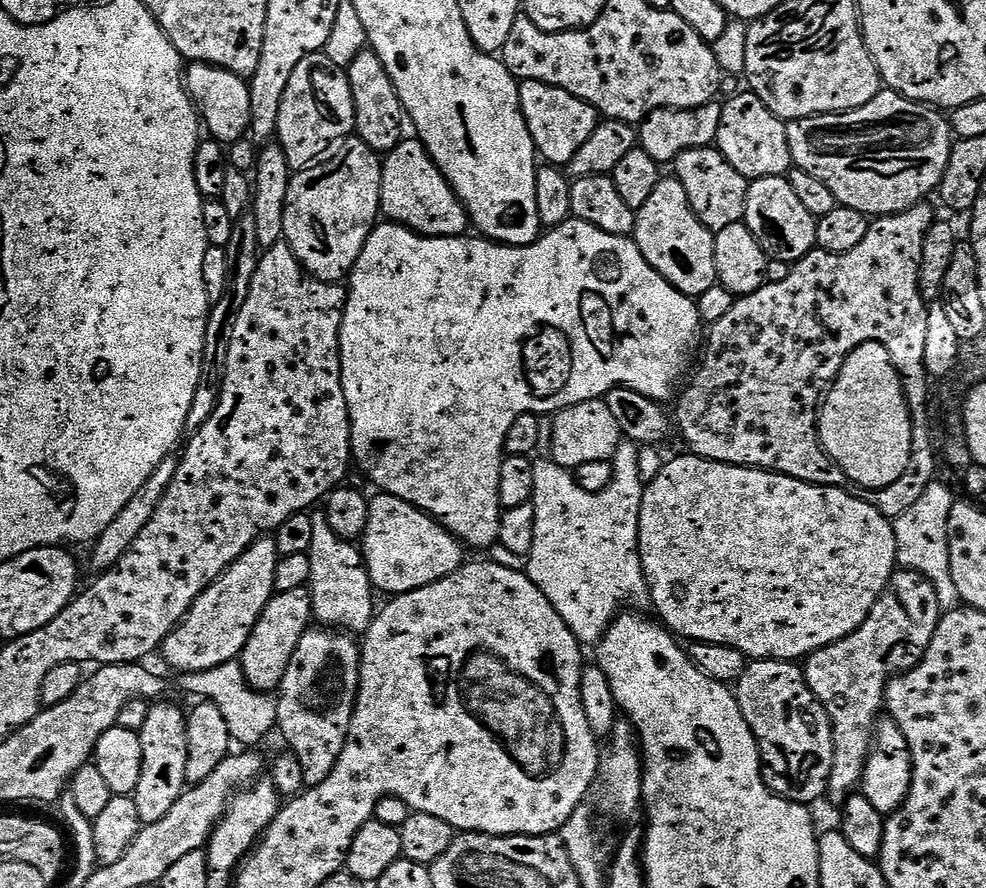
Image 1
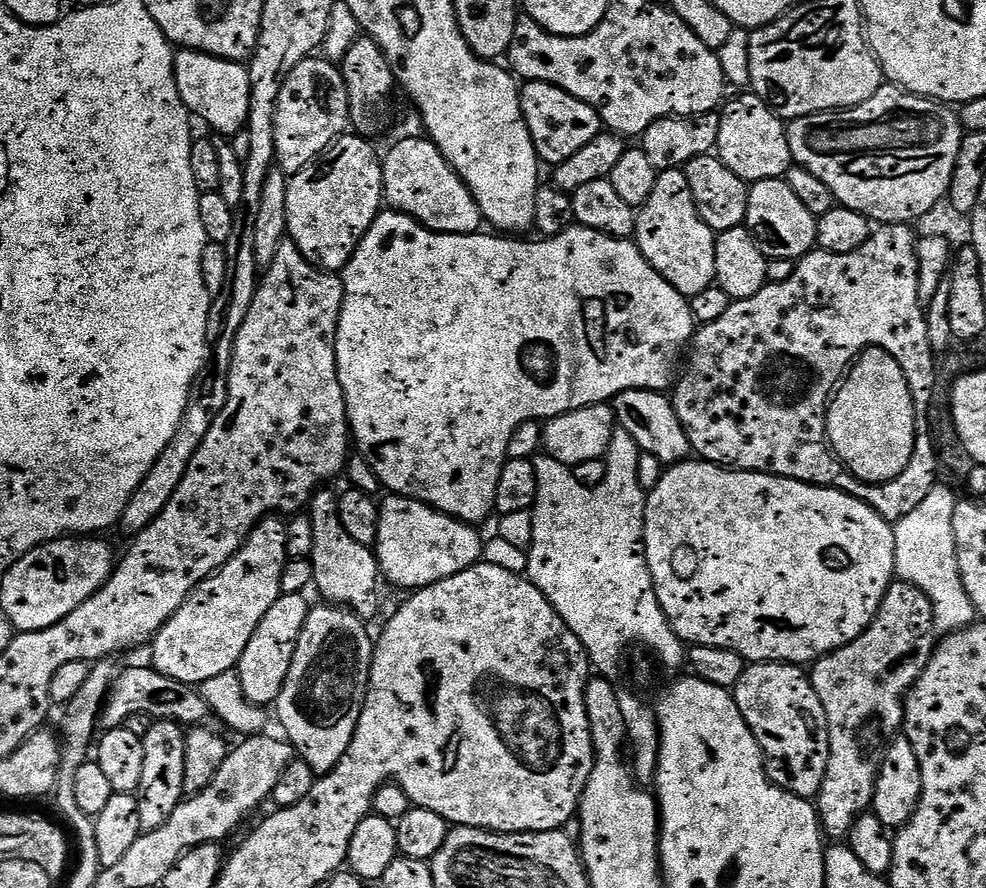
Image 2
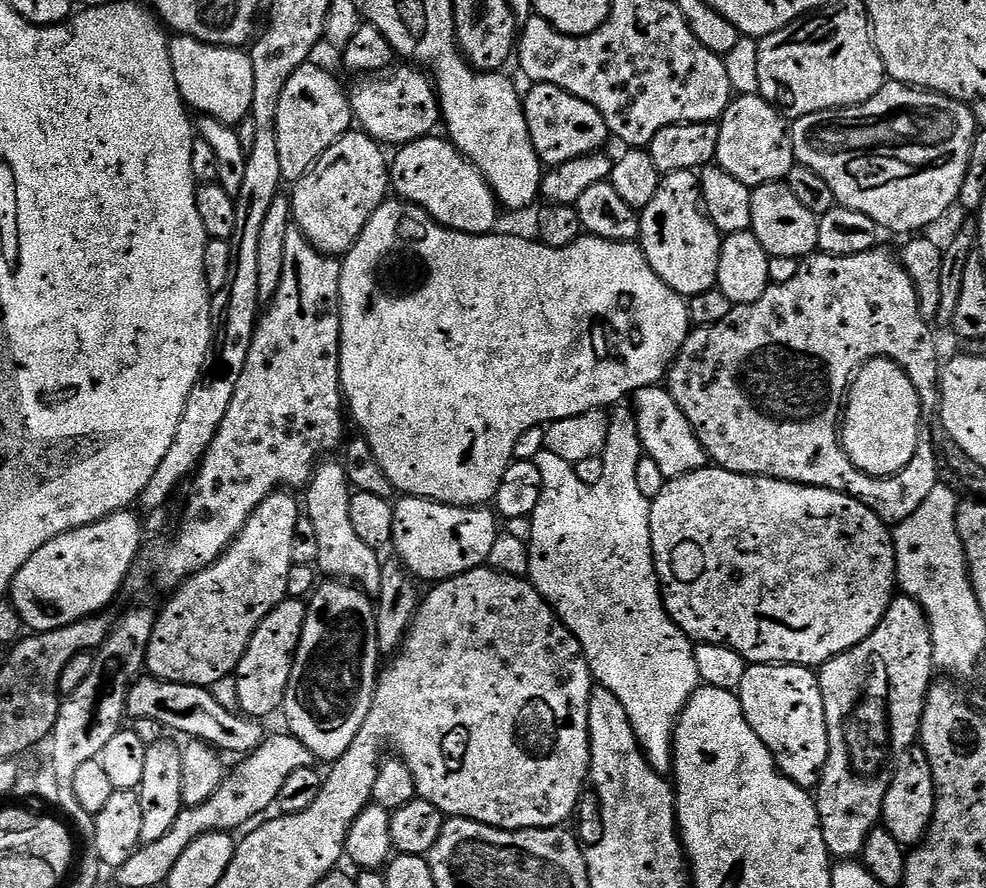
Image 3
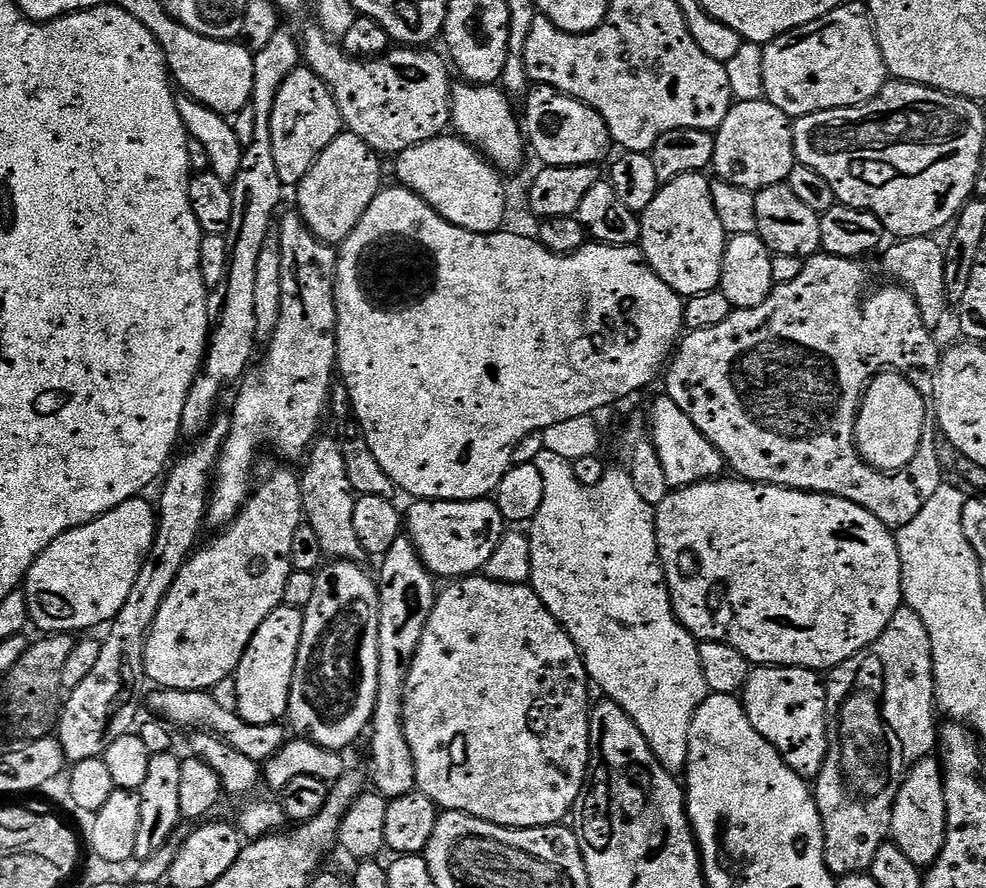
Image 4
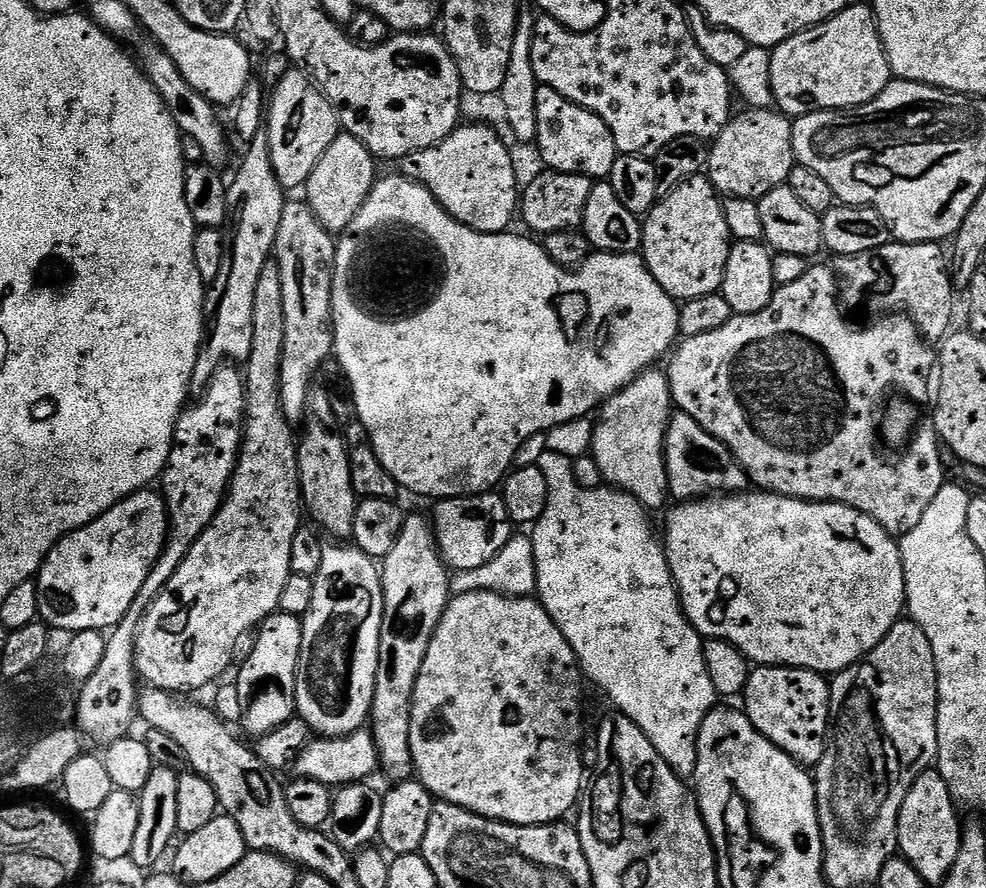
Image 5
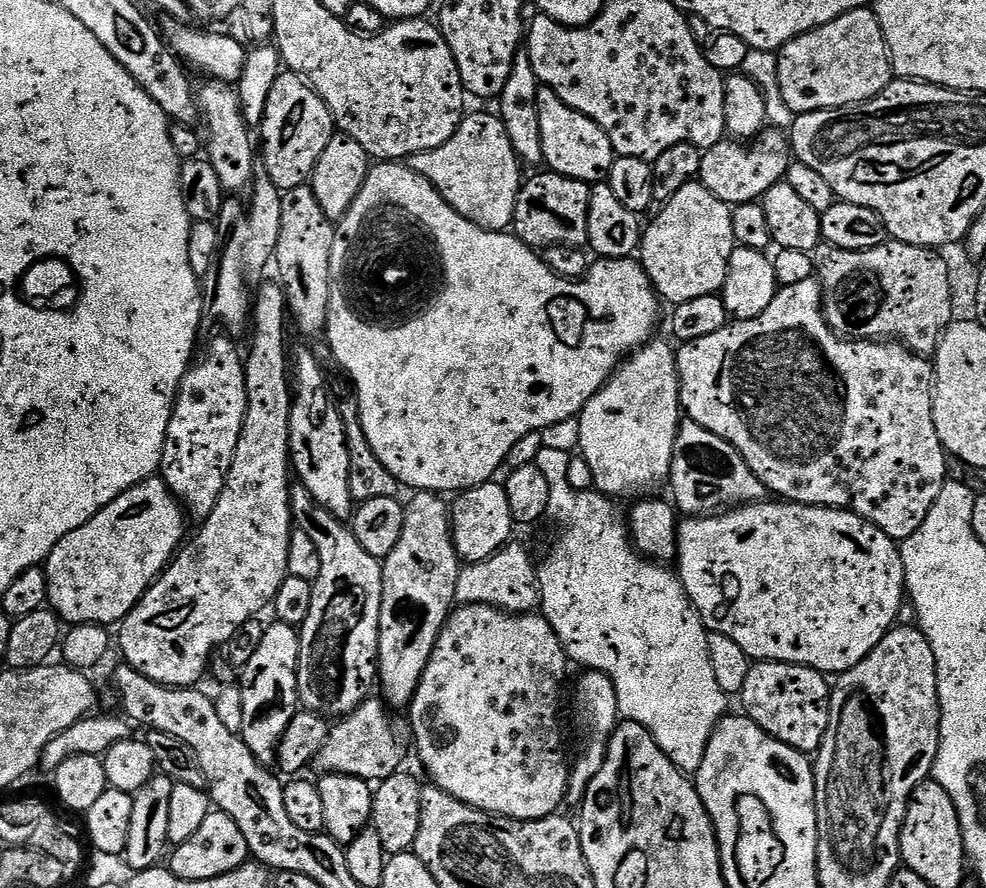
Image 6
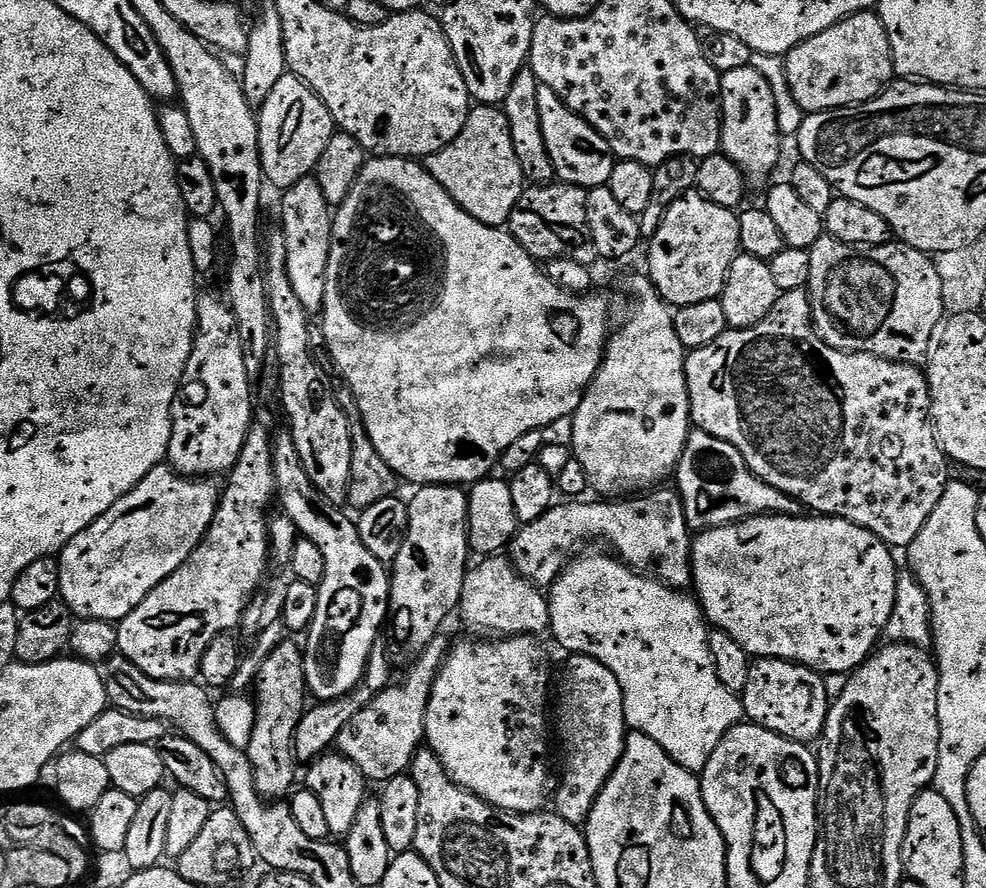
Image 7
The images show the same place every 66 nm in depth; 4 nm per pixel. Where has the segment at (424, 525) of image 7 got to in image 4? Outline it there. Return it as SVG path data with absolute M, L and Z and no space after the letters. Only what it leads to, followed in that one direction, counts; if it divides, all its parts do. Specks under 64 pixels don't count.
M401 534L394 542L394 546L390 546L390 550L379 561L380 576L378 575L378 587L380 589L380 613L378 614L378 694L376 695L376 705L374 706L374 714L370 725L370 736L372 732L372 784L371 787L385 800L390 801L394 798L402 798L402 794L410 794L417 791L416 771L414 770L414 754L410 750L410 746L406 742L404 734L404 683L408 677L408 671L412 665L414 654L418 650L418 642L422 642L422 630L426 628L426 622L430 618L430 610L434 610L434 602L438 595L438 584L431 572L425 568L424 563L420 561L420 555L416 552L407 535Z

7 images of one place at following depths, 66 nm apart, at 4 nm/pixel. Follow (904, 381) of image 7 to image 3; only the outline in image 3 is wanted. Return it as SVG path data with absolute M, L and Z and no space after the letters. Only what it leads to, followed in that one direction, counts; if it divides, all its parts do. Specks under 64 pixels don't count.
M881 246L872 248L869 252L854 254L853 256L826 256L823 254L813 254L803 261L794 278L790 282L781 284L769 283L766 294L758 298L758 302L749 304L737 304L722 318L722 322L712 324L708 328L697 327L689 331L686 342L682 346L680 355L676 357L670 371L666 376L666 387L672 393L674 402L686 414L698 442L702 442L704 453L708 455L709 461L717 468L725 468L738 474L747 476L769 476L775 480L785 480L795 484L805 484L811 488L830 488L835 492L845 492L846 495L854 497L855 500L862 502L868 509L875 512L885 525L895 526L902 523L922 502L929 496L930 491L937 488L938 480L938 450L934 443L931 427L921 427L919 444L911 462L900 471L896 476L876 479L870 477L860 469L853 466L841 443L840 425L842 421L842 409L845 407L849 382L857 375L857 372L868 360L876 357L888 357L903 370L907 378L912 382L919 394L919 400L923 415L930 416L939 409L939 378L942 365L939 362L938 354L935 352L935 335L933 329L928 329L929 321L920 310L920 299L916 293L914 282L910 278L908 271L904 269L903 263L896 260L886 250L887 247Z

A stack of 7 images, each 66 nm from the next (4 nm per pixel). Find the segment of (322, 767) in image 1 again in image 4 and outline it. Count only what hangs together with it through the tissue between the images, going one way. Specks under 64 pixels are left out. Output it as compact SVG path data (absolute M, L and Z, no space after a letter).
M336 560L335 562L328 562L323 565L316 572L316 581L314 582L314 598L310 598L310 602L307 606L303 608L304 613L304 625L302 626L302 642L298 646L298 662L294 666L294 682L290 686L290 702L288 703L288 714L286 717L287 723L290 725L292 723L292 728L297 737L303 738L305 740L313 740L315 744L318 746L322 746L323 748L331 748L333 750L348 750L348 747L351 746L352 743L355 742L356 739L359 738L360 735L365 735L366 729L371 725L372 715L374 714L374 706L376 705L376 695L378 694L378 614L380 613L380 589L378 587L377 581L375 579L372 580L367 576L366 573L360 569L361 565L359 563L350 561L350 560Z

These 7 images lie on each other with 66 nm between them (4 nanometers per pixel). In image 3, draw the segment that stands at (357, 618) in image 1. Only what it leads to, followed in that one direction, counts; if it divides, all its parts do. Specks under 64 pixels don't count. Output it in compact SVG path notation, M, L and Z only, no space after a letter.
M321 463L312 473L304 494L302 508L310 518L310 522L314 522L314 531L318 537L318 558L315 567L323 575L325 572L325 577L351 582L357 588L367 592L369 596L379 597L384 564L382 559L380 560L381 553L377 549L366 546L366 542L358 538L358 533L354 531L354 525L350 522L353 489L344 473L343 463Z

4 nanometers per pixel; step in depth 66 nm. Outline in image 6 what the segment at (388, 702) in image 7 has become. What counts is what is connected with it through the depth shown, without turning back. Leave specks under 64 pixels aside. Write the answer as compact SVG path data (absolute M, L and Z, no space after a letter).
M369 698L347 716L337 719L331 725L326 742L314 761L317 773L337 772L369 782L379 782L401 771L404 744L396 733L396 724L391 715L393 713L383 699Z

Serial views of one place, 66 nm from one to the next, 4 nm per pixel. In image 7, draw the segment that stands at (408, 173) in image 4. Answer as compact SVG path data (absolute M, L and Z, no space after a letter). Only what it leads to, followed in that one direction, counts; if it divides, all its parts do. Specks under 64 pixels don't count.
M500 106L473 107L466 126L462 126L462 134L458 134L450 146L427 156L426 167L434 182L438 182L470 218L478 218L478 222L491 228L507 225L526 187L522 167L514 154L510 122Z

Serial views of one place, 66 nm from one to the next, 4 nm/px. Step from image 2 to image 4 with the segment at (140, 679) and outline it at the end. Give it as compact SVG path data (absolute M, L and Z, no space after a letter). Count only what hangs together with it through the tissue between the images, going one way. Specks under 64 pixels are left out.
M157 687L156 692L148 696L148 708L153 717L159 718L165 724L175 729L192 728L191 730L203 730L221 737L228 747L236 752L246 754L255 764L263 765L284 744L286 733L285 725L275 724L247 724L236 712L226 710L226 706L218 706L218 702L212 697L211 691L191 692L190 690L174 690L173 688Z

